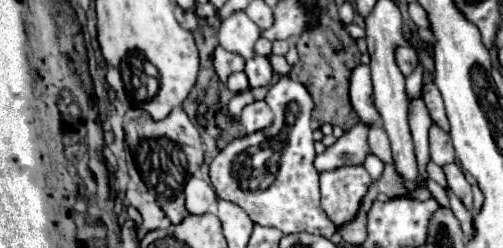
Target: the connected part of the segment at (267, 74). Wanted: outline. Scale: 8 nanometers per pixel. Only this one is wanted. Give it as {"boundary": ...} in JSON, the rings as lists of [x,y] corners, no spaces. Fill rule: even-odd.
{"boundary":[[[254,56],[254,60],[248,60],[244,72],[246,72],[252,88],[268,84],[272,80],[272,74],[274,74],[266,56]]]}

